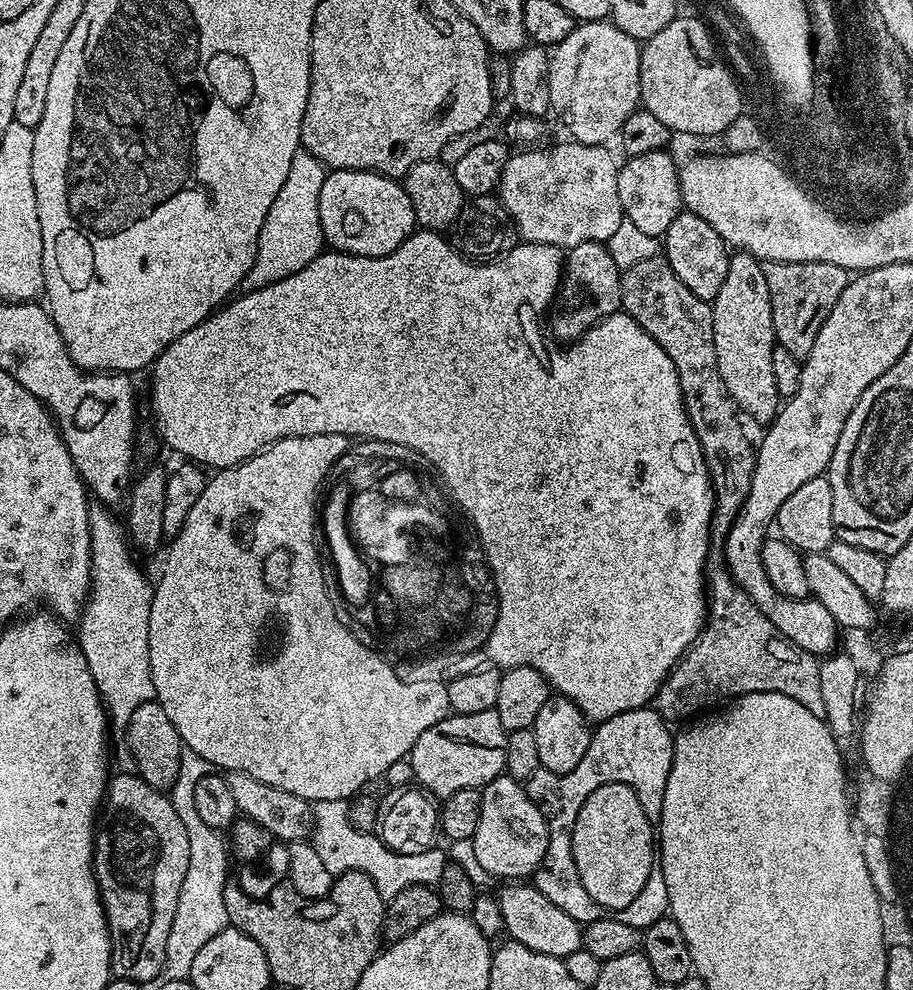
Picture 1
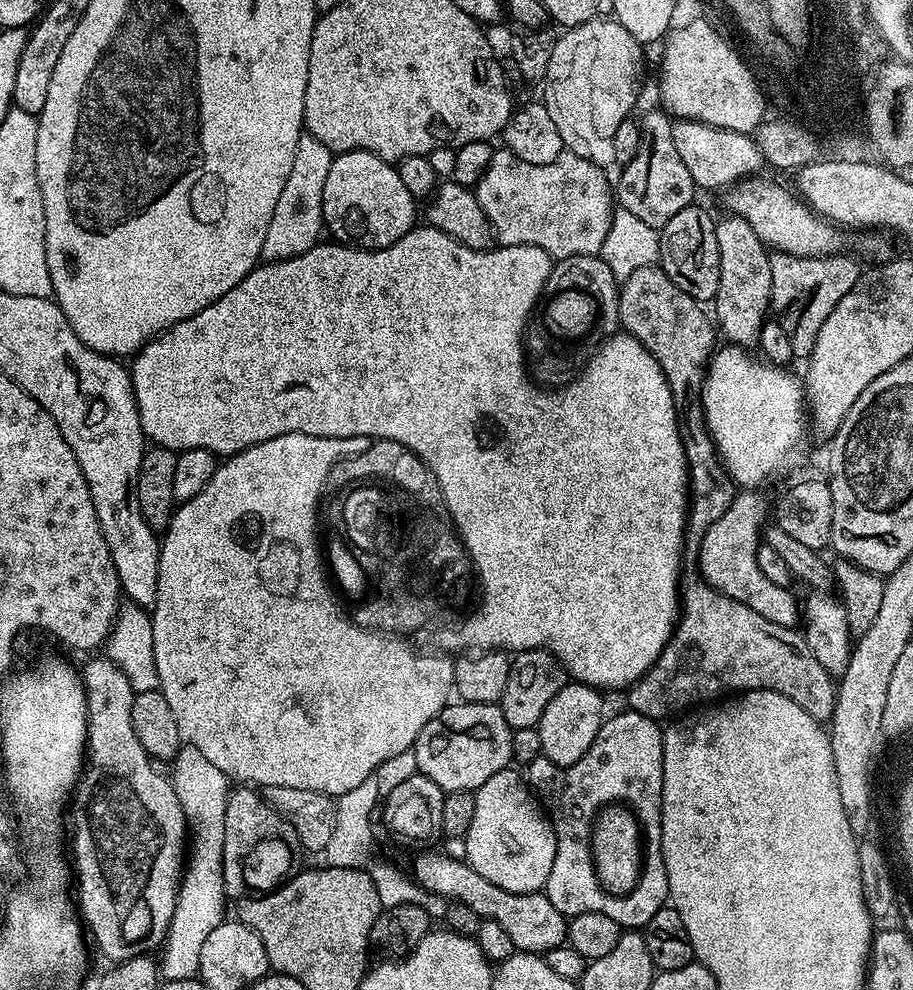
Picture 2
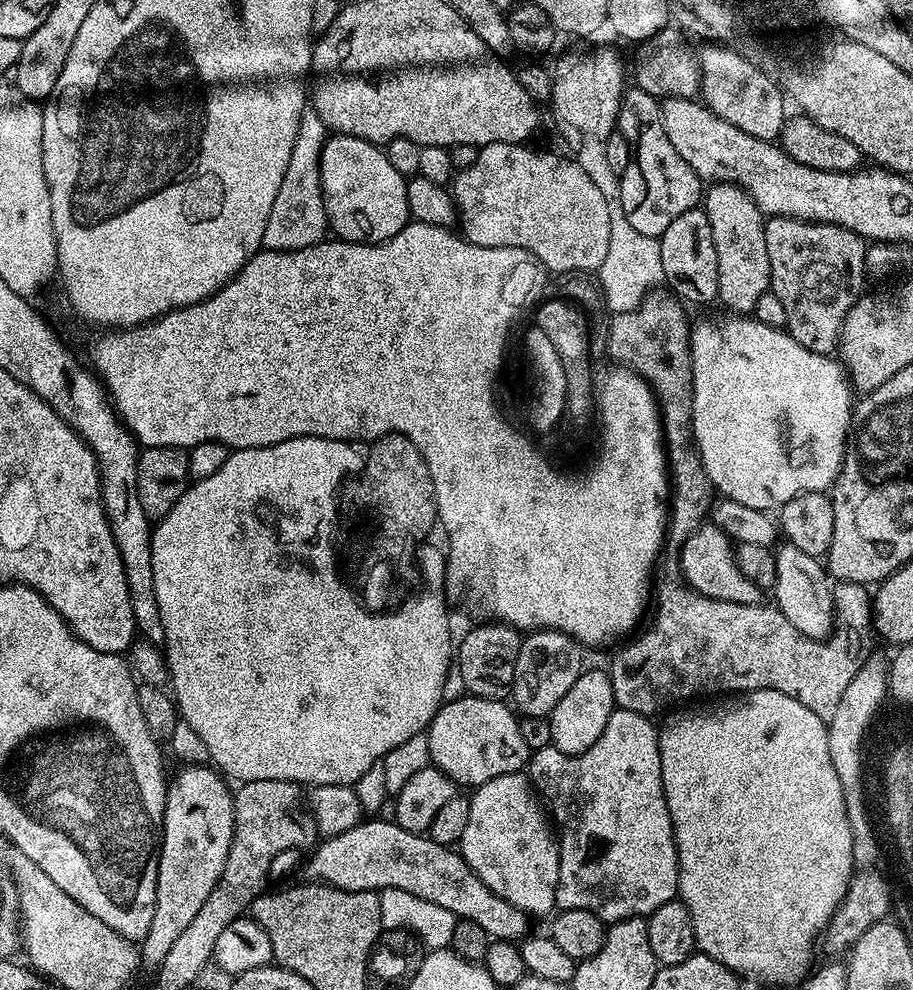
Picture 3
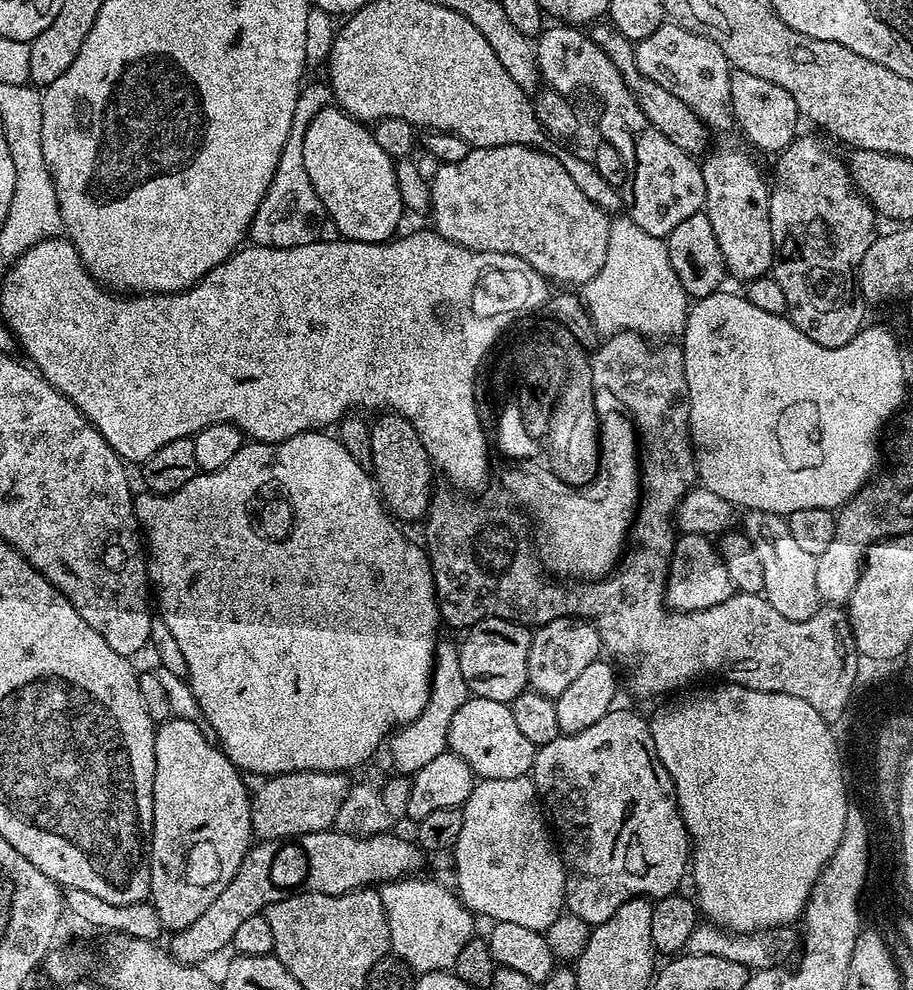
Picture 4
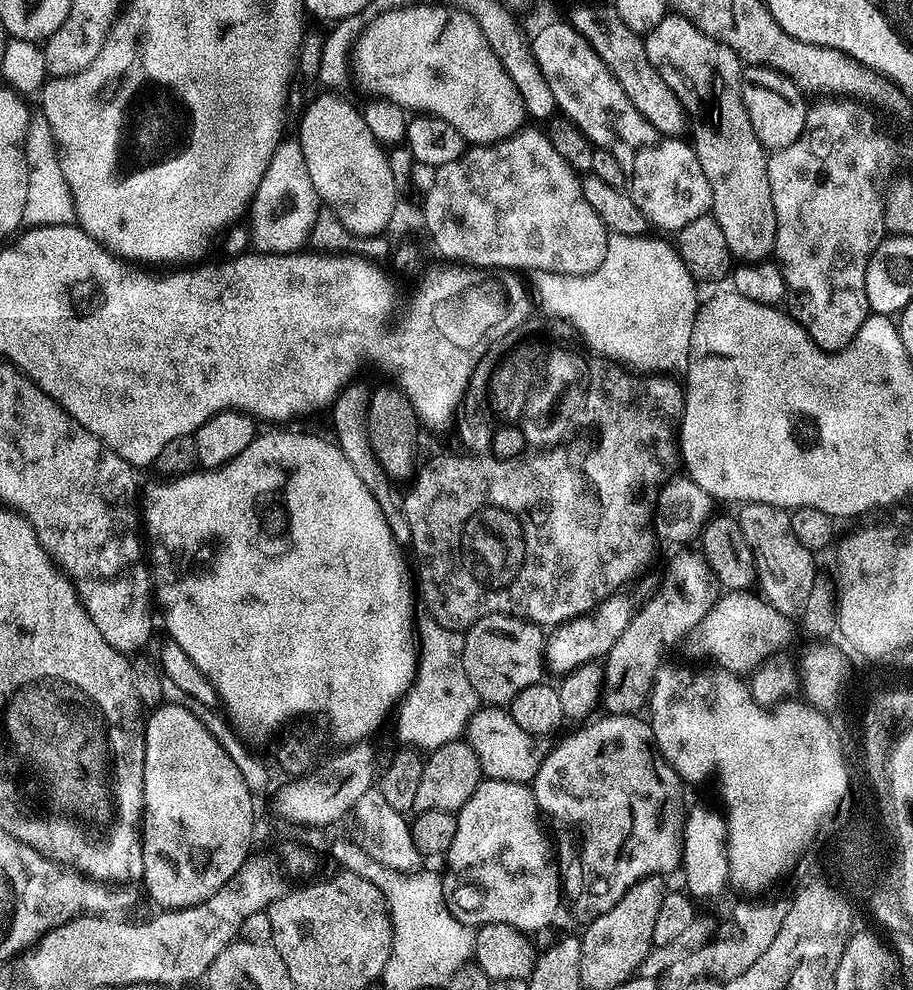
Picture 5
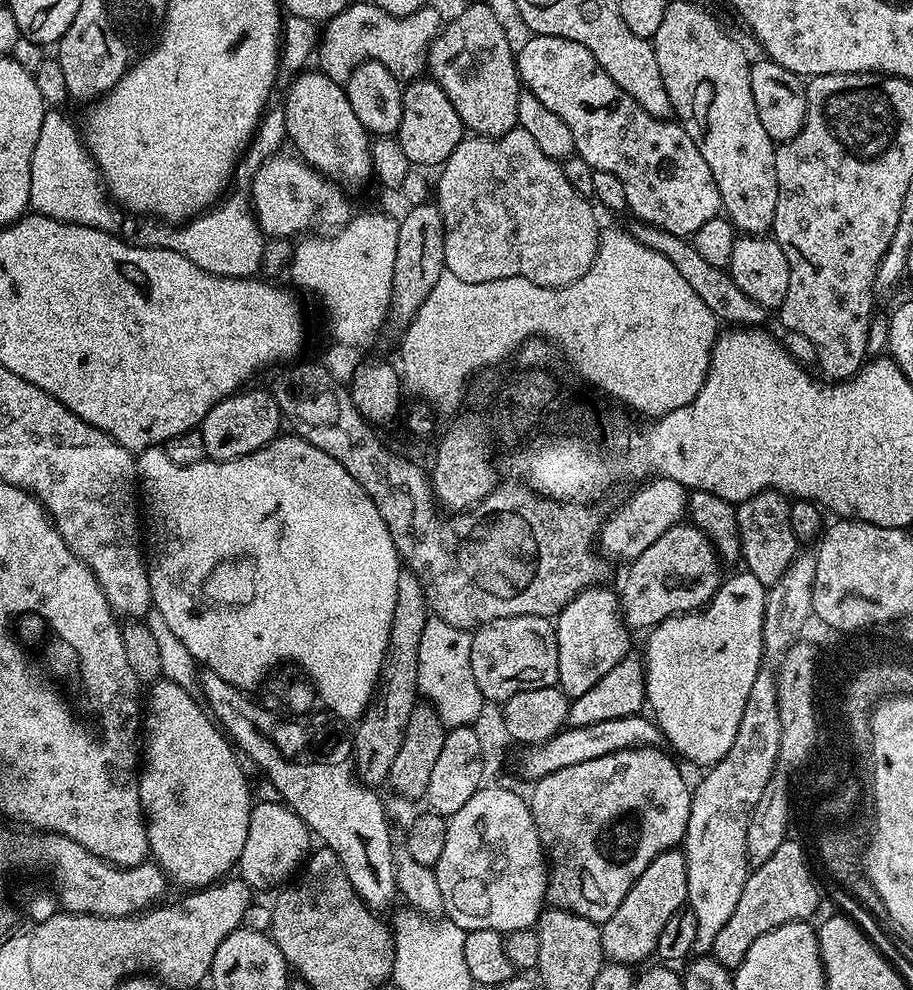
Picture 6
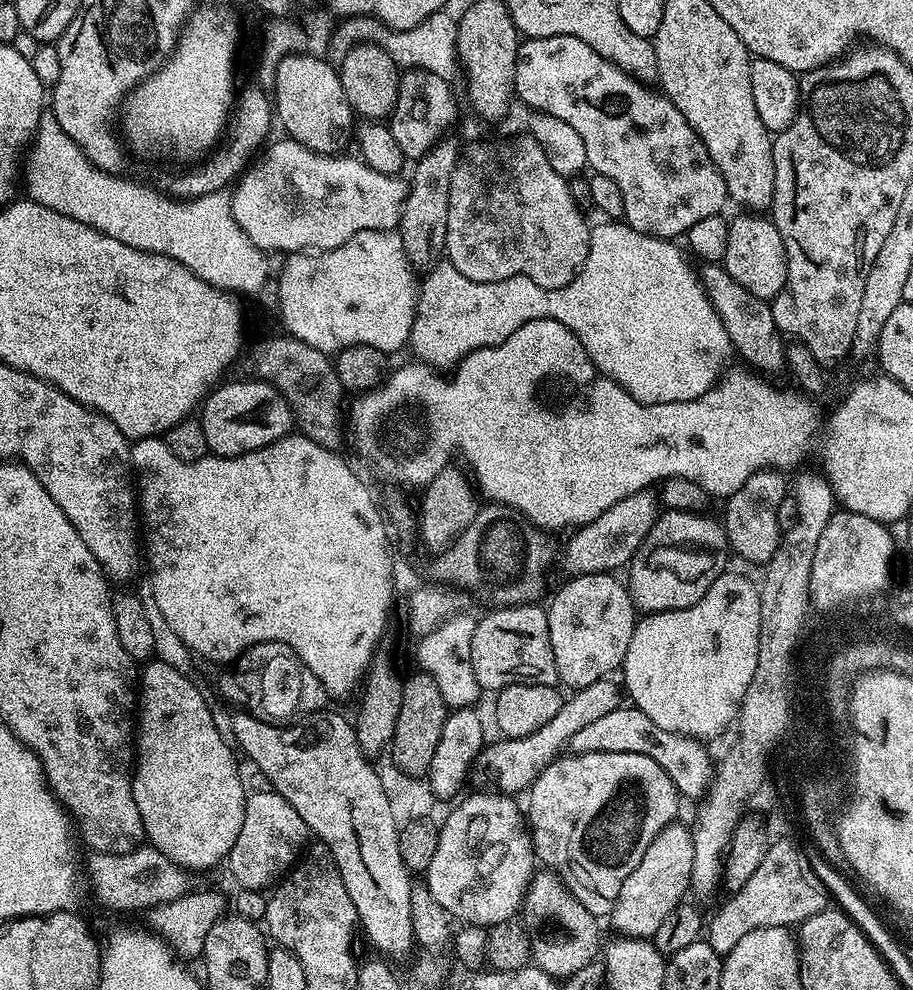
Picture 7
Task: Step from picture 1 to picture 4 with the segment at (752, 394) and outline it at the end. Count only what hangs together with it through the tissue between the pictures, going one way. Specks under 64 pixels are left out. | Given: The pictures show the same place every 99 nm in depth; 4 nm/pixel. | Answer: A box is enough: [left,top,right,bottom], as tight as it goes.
[700,144,776,282]

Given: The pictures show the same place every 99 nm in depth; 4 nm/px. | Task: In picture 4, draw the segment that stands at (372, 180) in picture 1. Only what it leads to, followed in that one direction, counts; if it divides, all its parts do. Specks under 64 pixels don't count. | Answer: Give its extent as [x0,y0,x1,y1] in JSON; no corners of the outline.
[302,106,406,244]

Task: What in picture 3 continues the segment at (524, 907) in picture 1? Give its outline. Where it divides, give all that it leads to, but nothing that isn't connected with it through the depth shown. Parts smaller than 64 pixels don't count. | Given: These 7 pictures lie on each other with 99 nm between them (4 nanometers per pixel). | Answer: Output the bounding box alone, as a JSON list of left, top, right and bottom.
[307,818,530,942]

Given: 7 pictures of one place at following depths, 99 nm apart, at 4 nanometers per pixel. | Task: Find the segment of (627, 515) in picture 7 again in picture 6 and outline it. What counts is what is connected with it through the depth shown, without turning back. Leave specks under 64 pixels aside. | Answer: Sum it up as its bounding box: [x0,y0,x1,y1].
[598,475,688,562]

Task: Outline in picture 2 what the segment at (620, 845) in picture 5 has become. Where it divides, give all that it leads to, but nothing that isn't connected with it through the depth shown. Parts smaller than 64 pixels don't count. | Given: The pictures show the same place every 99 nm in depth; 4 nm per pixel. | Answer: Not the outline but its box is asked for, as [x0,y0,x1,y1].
[526,710,668,930]

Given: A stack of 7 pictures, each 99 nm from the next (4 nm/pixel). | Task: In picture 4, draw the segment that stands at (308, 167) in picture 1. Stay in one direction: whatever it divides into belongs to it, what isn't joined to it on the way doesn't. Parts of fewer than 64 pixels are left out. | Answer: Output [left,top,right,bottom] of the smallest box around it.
[250,83,332,248]

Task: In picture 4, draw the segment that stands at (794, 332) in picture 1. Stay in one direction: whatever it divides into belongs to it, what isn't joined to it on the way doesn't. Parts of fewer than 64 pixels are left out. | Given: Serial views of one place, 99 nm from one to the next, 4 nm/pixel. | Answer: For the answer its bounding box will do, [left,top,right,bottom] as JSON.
[768,135,878,346]

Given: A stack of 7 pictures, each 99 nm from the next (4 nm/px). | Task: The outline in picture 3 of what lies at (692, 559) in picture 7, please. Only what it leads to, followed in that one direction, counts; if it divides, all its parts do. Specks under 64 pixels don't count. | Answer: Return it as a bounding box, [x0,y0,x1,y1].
[510,628,585,717]

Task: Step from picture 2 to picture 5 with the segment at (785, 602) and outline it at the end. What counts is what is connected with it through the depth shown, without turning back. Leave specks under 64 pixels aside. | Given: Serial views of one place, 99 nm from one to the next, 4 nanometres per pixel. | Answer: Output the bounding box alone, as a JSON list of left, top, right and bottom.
[600,550,718,716]

